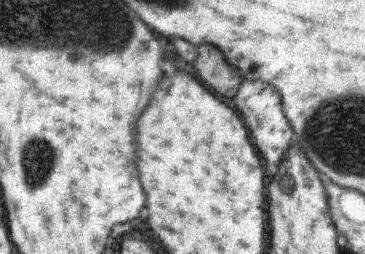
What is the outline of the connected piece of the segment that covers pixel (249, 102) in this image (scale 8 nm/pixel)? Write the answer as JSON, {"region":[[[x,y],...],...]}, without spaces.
{"region":[[[244,79],[232,102],[236,105],[237,113],[252,135],[252,140],[256,143],[255,148],[259,151],[259,156],[262,156],[261,159],[266,162],[266,166],[272,164],[272,166],[279,167],[294,138],[292,126],[284,115],[280,92],[272,84],[267,84],[262,80]]]}

